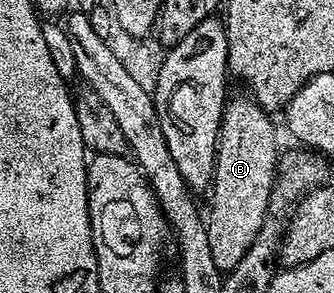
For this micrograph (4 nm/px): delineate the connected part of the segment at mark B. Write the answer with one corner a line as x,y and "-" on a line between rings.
242,93
237,98
229,97
224,104
224,119
220,121
220,140
216,144
216,173
212,175
212,203
206,206
206,225
210,252
214,255
214,264
221,272
233,268
250,252
250,244
258,236
264,219
268,217
270,192
276,183
278,169
278,149
276,150
276,130
272,127
269,111
263,110
255,98

